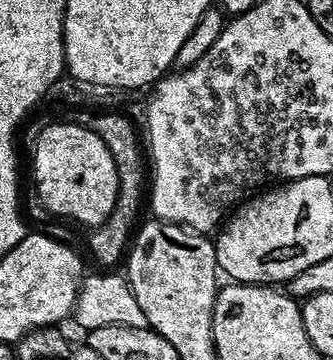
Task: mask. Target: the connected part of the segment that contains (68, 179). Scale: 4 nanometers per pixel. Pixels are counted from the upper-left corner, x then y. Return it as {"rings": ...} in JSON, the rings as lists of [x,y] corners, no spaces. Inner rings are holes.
{"rings":[[[79,121],[56,122],[37,136],[32,174],[36,177],[36,194],[41,204],[50,213],[69,218],[80,226],[102,225],[116,203],[118,172],[114,168],[114,156],[110,156],[106,144]]]}

